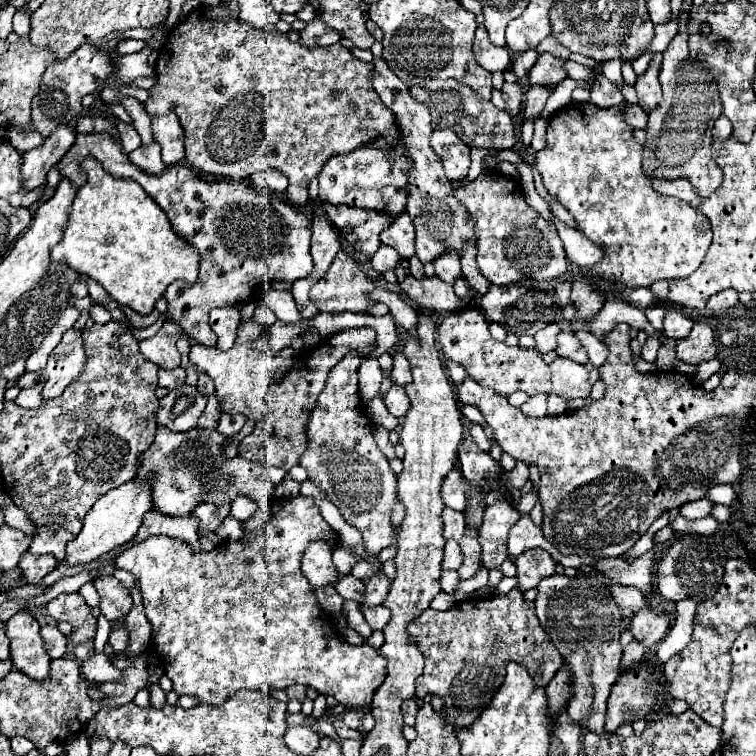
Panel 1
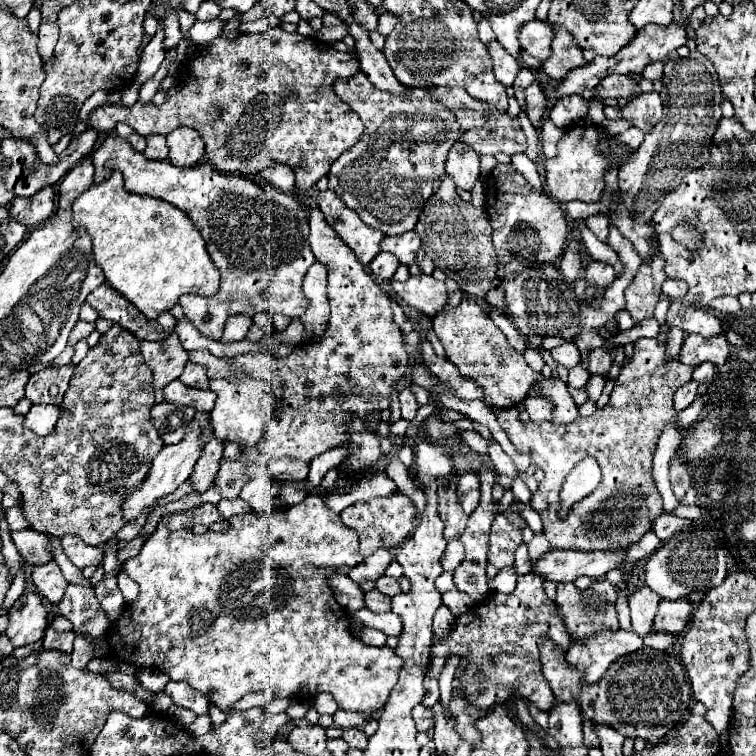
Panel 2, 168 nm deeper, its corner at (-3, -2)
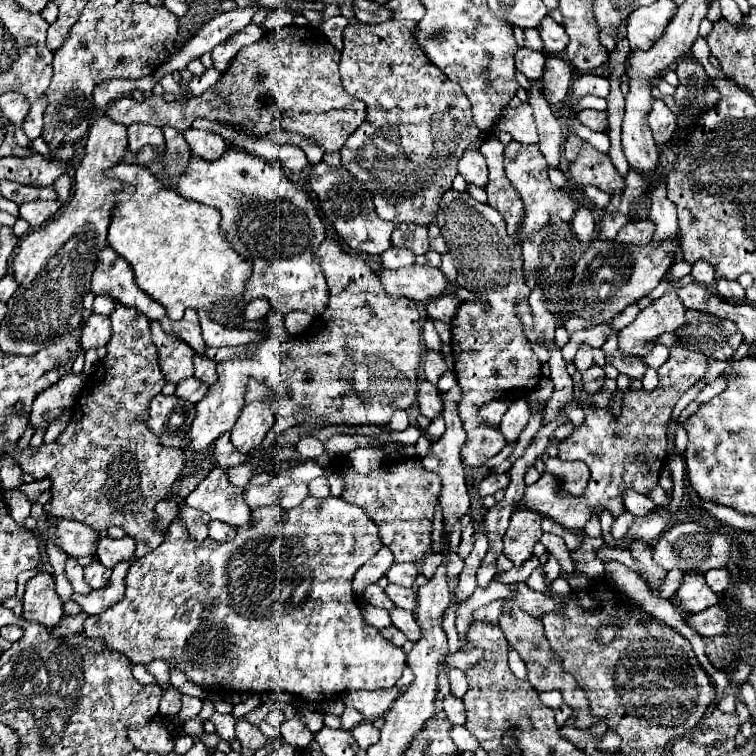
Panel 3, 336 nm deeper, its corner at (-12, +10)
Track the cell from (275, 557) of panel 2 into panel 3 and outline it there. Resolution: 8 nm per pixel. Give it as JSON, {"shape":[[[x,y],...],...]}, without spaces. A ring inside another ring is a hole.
{"shape":[[[306,496],[304,502],[296,508],[284,510],[278,504],[270,504],[264,508],[252,510],[252,520],[248,528],[236,528],[236,536],[228,542],[216,542],[216,540],[194,540],[188,536],[188,530],[182,520],[174,520],[166,528],[164,542],[150,554],[136,558],[130,566],[130,572],[126,576],[126,594],[124,600],[104,610],[104,614],[88,616],[84,623],[84,634],[88,638],[102,638],[106,648],[112,648],[124,656],[128,656],[134,664],[148,664],[152,660],[174,660],[178,668],[186,674],[186,678],[194,684],[198,684],[204,690],[236,690],[236,692],[268,692],[268,690],[282,690],[288,694],[302,696],[306,702],[318,702],[318,700],[330,700],[336,694],[348,692],[348,690],[378,690],[378,688],[392,688],[396,680],[402,676],[402,670],[406,668],[406,652],[404,648],[396,648],[392,642],[384,640],[380,632],[372,626],[368,626],[362,620],[360,606],[352,594],[352,578],[354,572],[370,560],[378,550],[382,548],[378,538],[378,528],[368,520],[366,512],[362,508],[356,508],[342,498],[326,496],[326,498],[314,498]]]}

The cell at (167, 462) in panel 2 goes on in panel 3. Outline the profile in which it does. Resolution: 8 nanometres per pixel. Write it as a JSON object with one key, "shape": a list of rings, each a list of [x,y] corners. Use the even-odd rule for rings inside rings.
{"shape":[[[236,358],[230,362],[220,362],[216,364],[216,372],[218,372],[218,380],[216,384],[212,384],[206,392],[206,396],[196,404],[196,418],[192,422],[190,432],[186,434],[186,450],[200,454],[206,452],[210,448],[210,444],[224,432],[230,432],[232,426],[236,424],[242,406],[244,406],[244,396],[246,396],[246,382],[248,378],[256,378],[256,380],[264,380],[264,372],[260,372],[258,368],[260,364],[250,358]]]}

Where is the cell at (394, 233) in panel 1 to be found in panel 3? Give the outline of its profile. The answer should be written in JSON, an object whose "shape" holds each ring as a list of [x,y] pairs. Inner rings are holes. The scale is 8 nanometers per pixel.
{"shape":[[[398,224],[398,228],[392,232],[392,244],[400,248],[408,248],[414,254],[424,254],[428,246],[428,226],[416,226],[416,224]]]}

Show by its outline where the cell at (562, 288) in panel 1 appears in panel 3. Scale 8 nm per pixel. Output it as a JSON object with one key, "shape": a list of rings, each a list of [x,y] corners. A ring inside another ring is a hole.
{"shape":[[[578,208],[576,210],[576,216],[572,220],[572,230],[574,234],[578,236],[580,242],[590,242],[596,234],[596,224],[594,224],[594,218],[592,218],[592,212],[588,208]]]}

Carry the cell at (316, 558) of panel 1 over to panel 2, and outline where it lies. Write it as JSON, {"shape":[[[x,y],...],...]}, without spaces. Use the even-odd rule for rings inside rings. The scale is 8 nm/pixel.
{"shape":[[[331,576],[331,586],[335,592],[335,598],[339,600],[339,604],[345,610],[357,612],[357,610],[365,608],[363,590],[349,576]]]}

